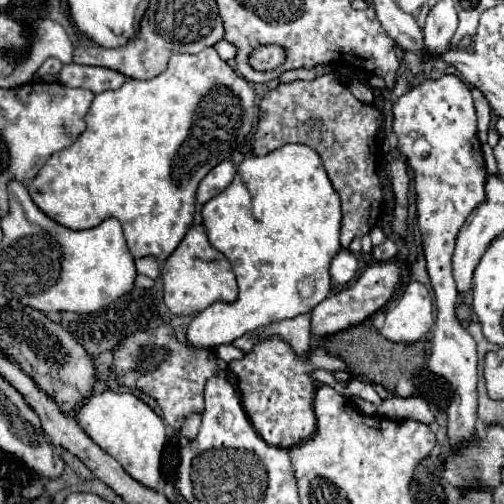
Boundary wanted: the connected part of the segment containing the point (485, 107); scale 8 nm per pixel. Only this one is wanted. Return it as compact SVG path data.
M472 87L472 99L474 99L476 115L478 115L478 139L480 143L486 143L486 131L490 127L490 105L486 97L482 95L482 91L478 91L476 87Z

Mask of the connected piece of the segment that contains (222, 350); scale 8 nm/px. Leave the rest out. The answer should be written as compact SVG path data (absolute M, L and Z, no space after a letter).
M220 345L218 349L216 349L216 353L218 353L218 357L220 359L224 359L226 363L230 363L230 361L234 361L234 359L242 359L246 353L242 353L238 347L234 347L234 345Z

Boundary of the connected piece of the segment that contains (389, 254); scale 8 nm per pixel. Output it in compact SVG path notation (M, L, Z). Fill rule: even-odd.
M386 239L382 245L374 247L372 249L372 257L376 261L390 261L390 259L394 259L396 257L396 245L394 245L394 241Z

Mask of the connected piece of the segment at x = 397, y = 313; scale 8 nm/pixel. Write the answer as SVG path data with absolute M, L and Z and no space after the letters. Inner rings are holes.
M412 281L404 289L400 301L386 311L386 323L380 333L396 343L414 343L430 331L432 323L434 313L430 291L422 283Z

